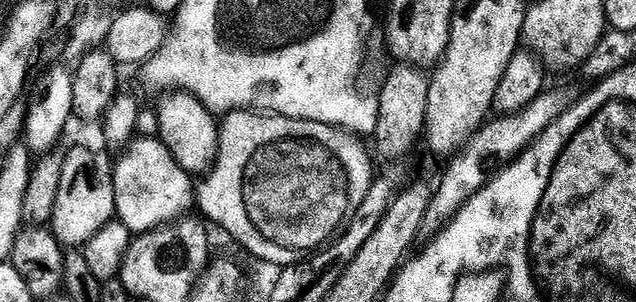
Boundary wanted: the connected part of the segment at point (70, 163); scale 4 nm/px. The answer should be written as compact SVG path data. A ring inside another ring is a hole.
M75 148L66 153L61 170L61 187L57 189L57 202L49 225L59 243L75 250L87 244L97 230L116 219L115 191L113 190L112 161L102 160L87 148Z

